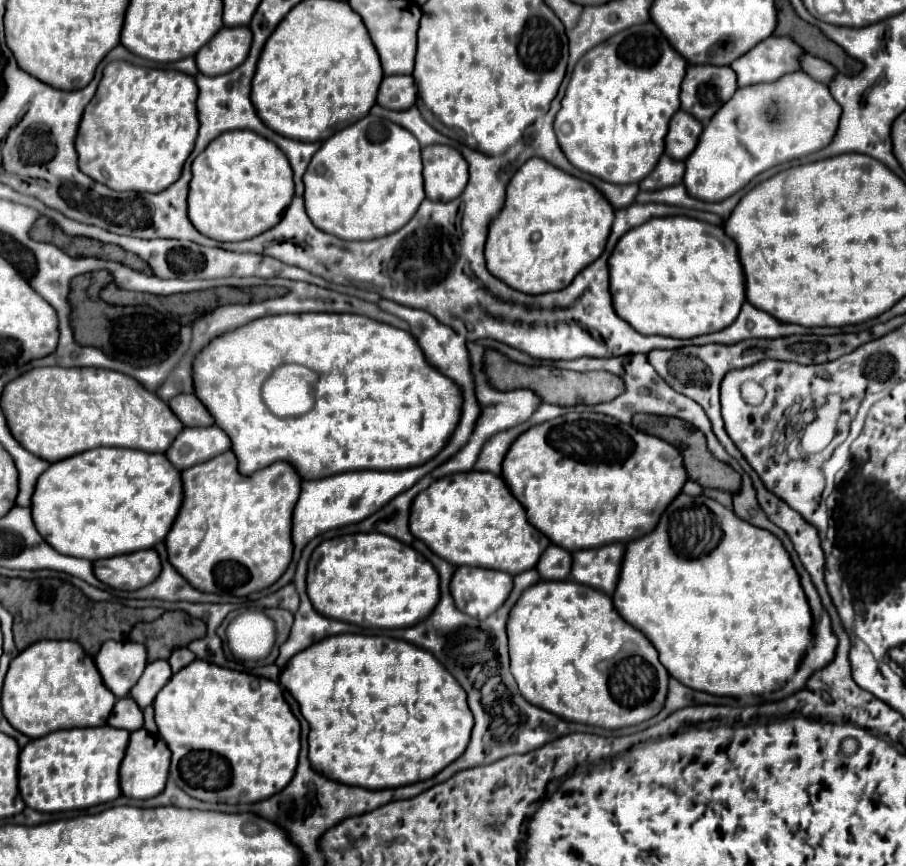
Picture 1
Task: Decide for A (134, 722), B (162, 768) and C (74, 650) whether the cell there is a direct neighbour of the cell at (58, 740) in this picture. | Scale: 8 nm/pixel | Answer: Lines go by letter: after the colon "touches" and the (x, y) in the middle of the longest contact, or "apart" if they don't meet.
A: touches (118, 728)
B: touches (120, 765)
C: touches (68, 728)

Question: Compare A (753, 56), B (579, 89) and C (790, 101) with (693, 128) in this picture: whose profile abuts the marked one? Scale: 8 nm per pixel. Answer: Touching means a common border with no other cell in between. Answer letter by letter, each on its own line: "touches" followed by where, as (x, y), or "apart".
A: apart
B: touches (667, 131)
C: touches (696, 145)

